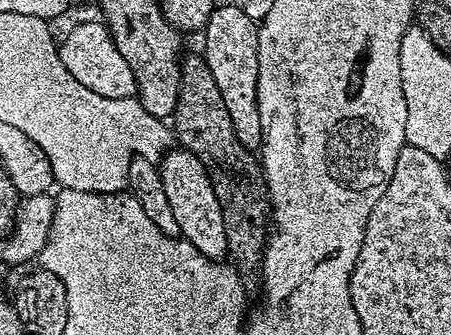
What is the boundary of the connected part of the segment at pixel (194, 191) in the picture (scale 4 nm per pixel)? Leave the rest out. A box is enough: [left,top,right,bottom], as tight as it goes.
[159,148,229,259]

